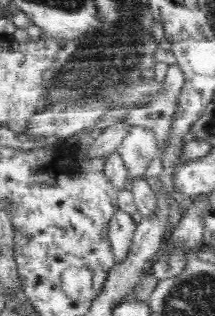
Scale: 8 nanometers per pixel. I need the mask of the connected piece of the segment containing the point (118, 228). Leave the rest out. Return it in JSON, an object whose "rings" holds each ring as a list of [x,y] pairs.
{"rings":[[[118,205],[113,210],[114,213],[109,221],[109,240],[114,256],[119,262],[130,247],[136,225],[130,213],[120,209]]]}

